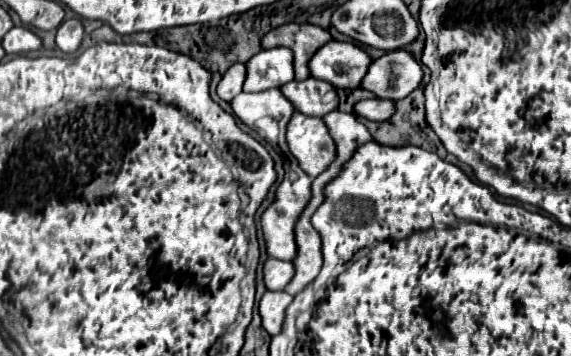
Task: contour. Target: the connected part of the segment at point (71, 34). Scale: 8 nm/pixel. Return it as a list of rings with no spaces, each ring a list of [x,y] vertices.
[[[66,20],[58,26],[56,30],[56,48],[66,52],[66,54],[72,54],[76,52],[76,48],[80,46],[80,40],[84,36],[84,28],[82,28],[82,22],[80,20]]]

